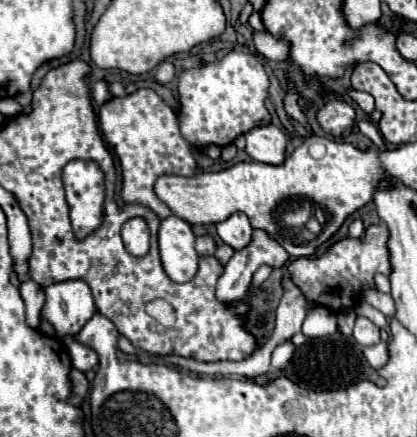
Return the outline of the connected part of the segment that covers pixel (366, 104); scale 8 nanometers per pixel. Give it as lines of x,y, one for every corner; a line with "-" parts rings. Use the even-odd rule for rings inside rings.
350,90
348,92
348,96
364,110
364,112
368,112
368,114
372,114
374,112
374,98
368,94
368,92
358,92
358,90

